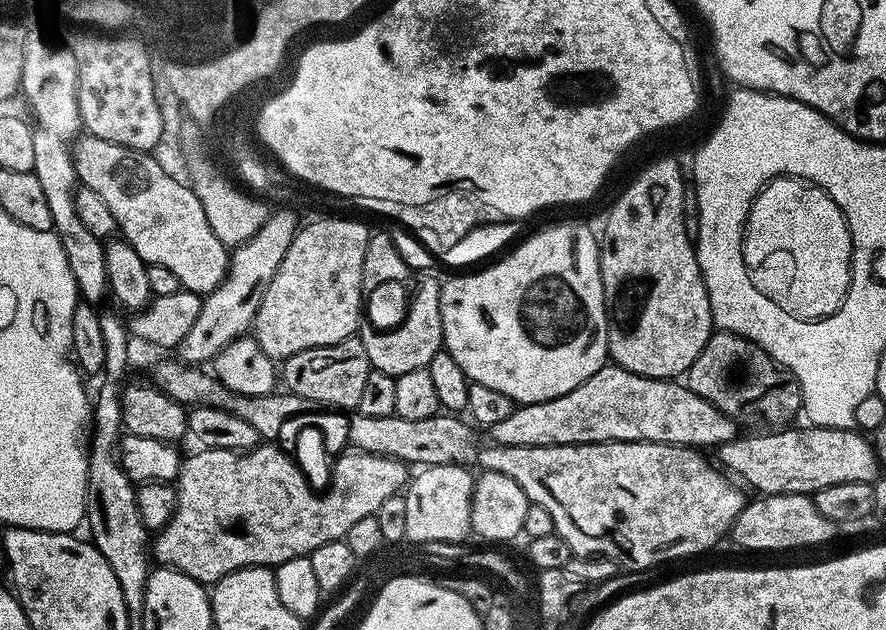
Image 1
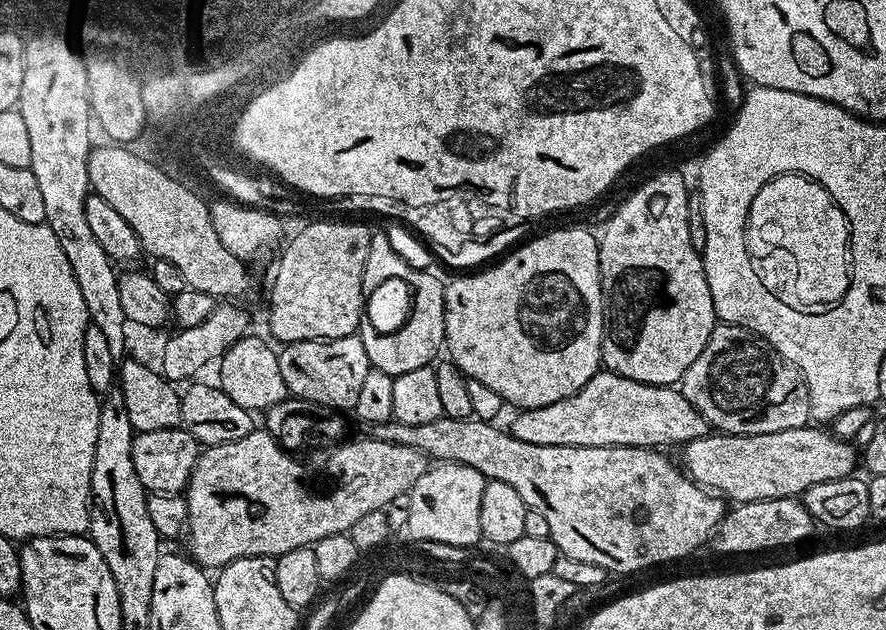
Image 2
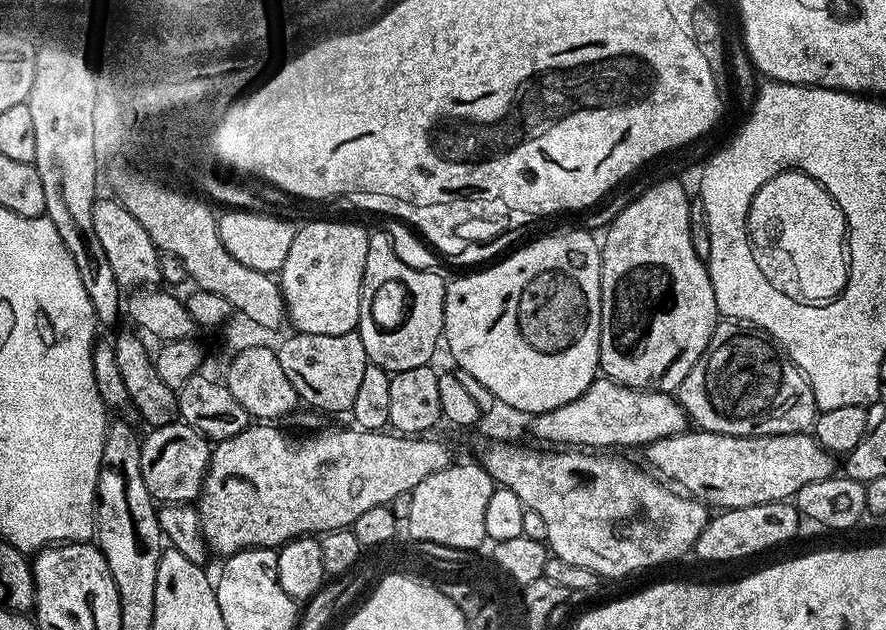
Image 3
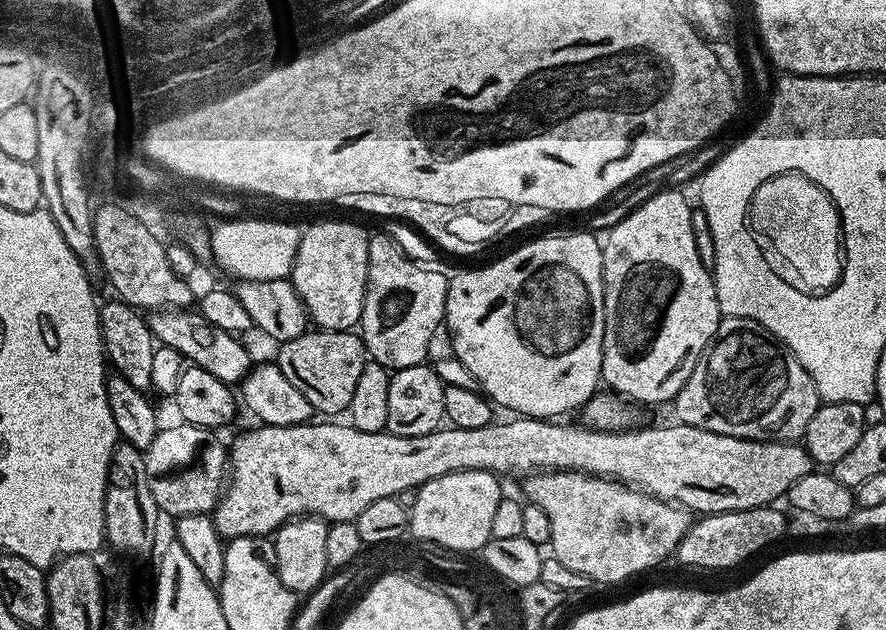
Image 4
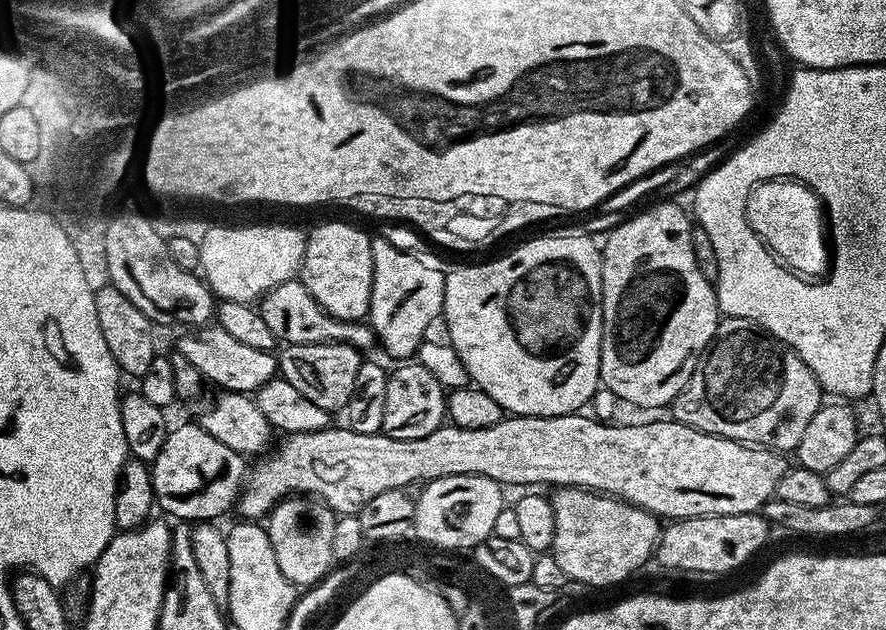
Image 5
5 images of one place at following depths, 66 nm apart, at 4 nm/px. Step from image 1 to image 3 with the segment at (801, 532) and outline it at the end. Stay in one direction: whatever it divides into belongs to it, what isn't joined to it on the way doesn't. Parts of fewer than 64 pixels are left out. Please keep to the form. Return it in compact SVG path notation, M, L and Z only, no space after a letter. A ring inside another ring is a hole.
M791 501L732 506L722 514L713 515L710 525L698 538L695 552L714 552L714 564L740 560L792 539L799 524L802 524L802 517Z

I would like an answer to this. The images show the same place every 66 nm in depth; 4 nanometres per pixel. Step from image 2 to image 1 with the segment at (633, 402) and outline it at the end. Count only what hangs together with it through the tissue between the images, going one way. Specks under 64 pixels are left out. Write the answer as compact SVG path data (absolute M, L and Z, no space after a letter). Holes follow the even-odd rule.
M605 366L586 378L574 390L553 400L537 404L513 407L503 422L490 425L491 443L502 446L550 446L551 444L604 444L608 440L649 440L651 444L682 444L707 449L707 444L719 446L735 440L738 435L737 421L722 414L706 398L698 398L683 383L671 380L655 380L639 376L619 366Z

